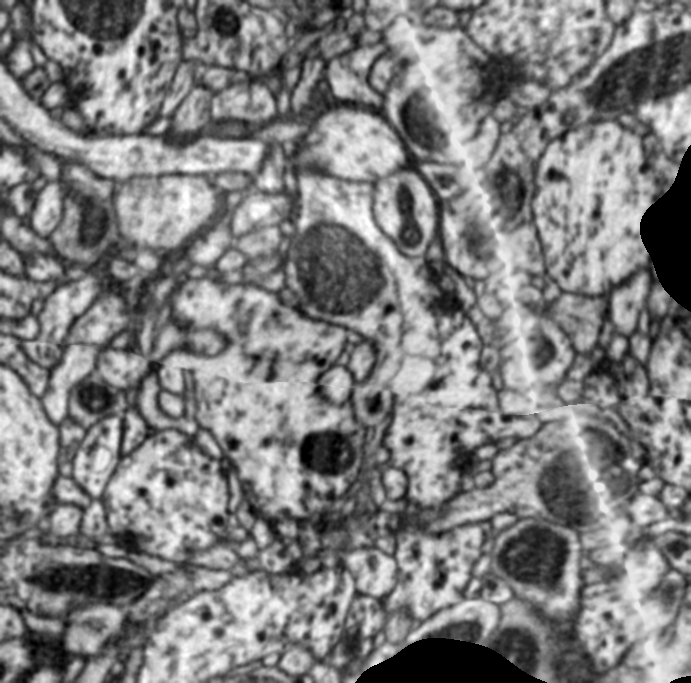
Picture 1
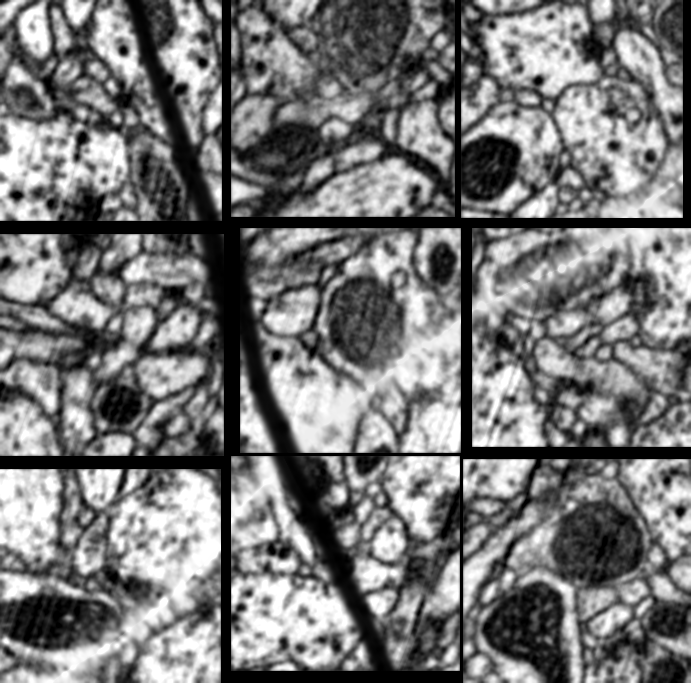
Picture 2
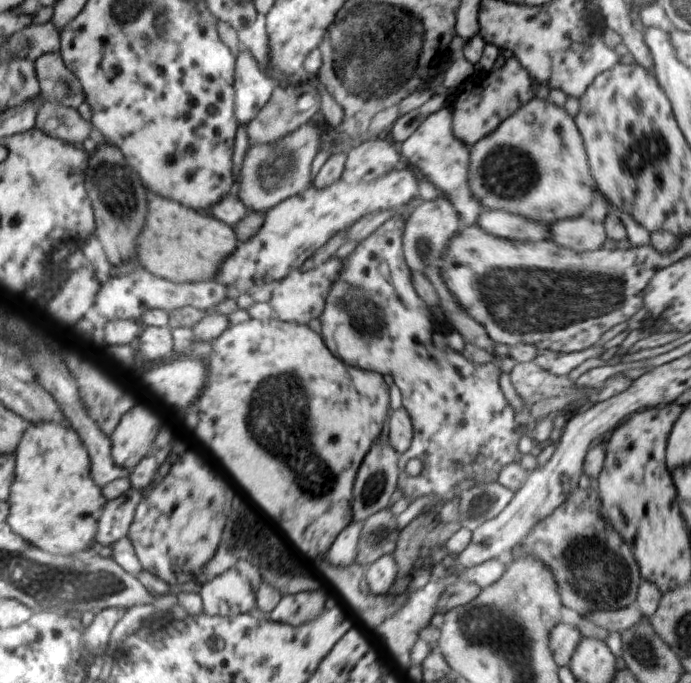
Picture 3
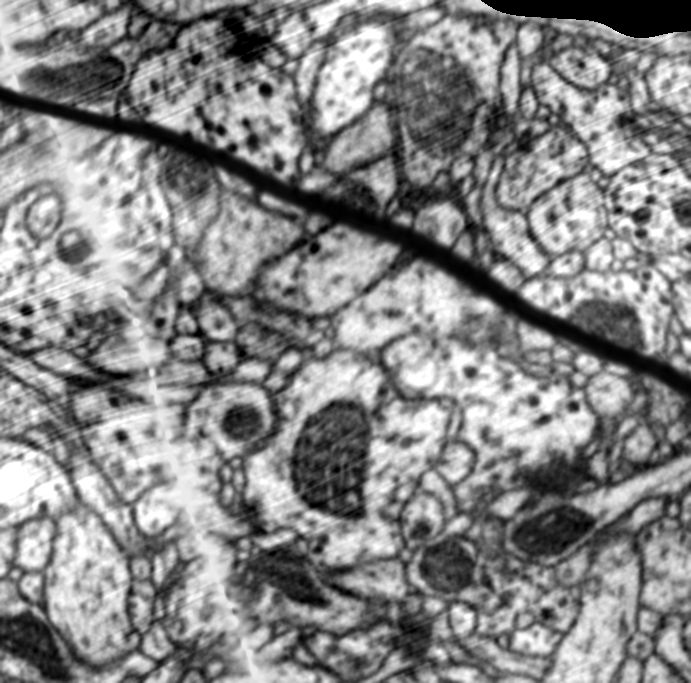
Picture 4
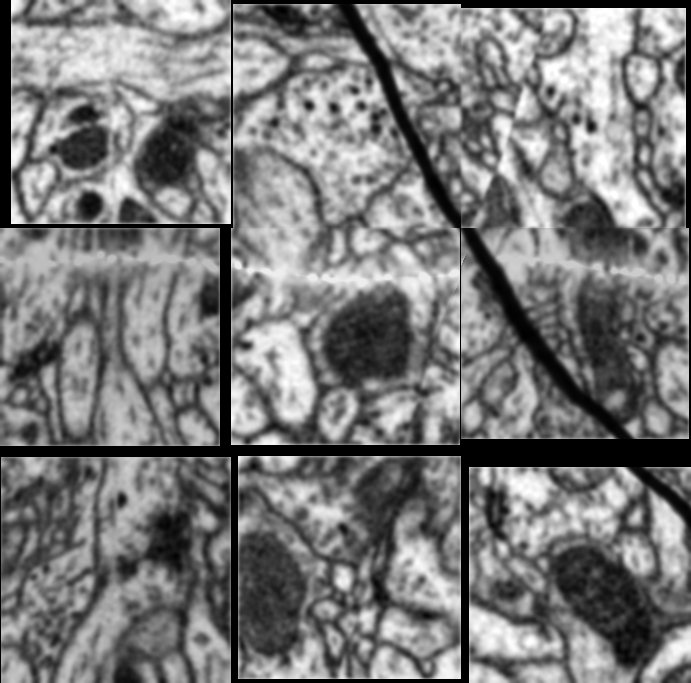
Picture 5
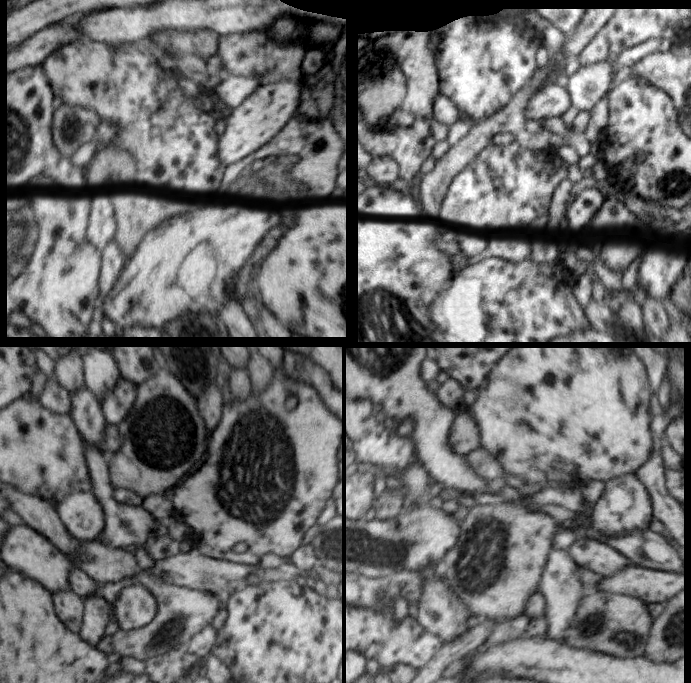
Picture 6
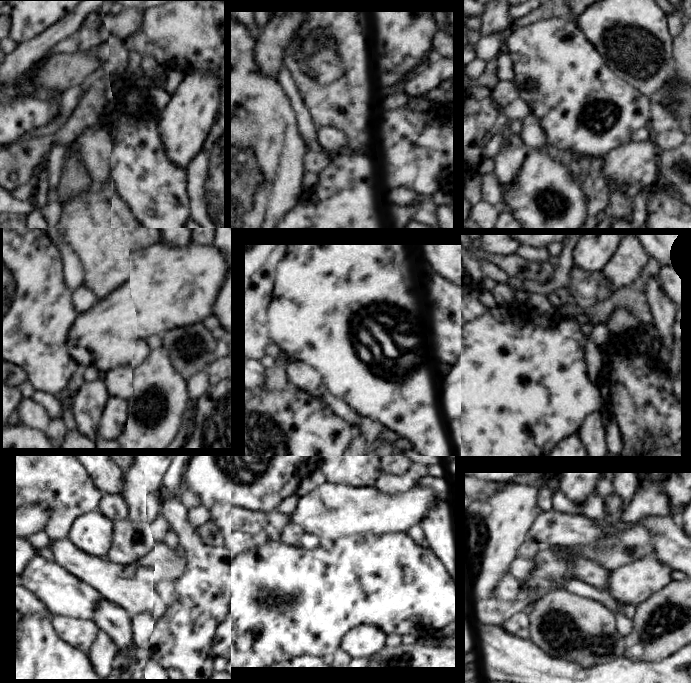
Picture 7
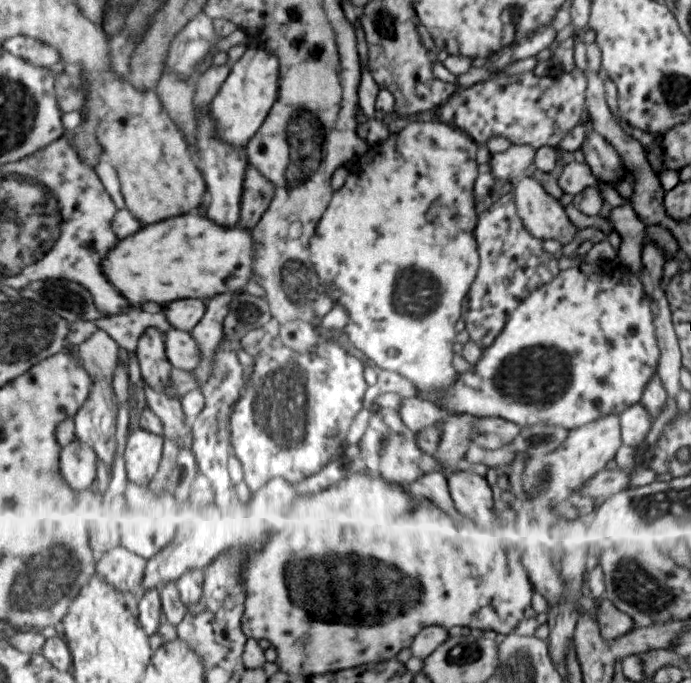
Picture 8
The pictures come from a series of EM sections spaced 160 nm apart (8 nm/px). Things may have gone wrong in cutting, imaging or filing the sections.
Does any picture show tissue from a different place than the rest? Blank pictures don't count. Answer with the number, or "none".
5

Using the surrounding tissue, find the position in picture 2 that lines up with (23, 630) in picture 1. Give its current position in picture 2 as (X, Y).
(8, 672)

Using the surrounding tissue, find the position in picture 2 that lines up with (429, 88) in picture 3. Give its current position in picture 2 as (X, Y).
(412, 80)

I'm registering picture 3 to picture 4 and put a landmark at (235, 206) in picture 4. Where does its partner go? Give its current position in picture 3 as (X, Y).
(156, 207)

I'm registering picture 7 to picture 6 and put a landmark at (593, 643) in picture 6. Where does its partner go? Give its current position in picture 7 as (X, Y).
(565, 648)

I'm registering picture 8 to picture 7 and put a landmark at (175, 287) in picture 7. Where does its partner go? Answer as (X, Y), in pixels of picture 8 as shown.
(222, 255)

